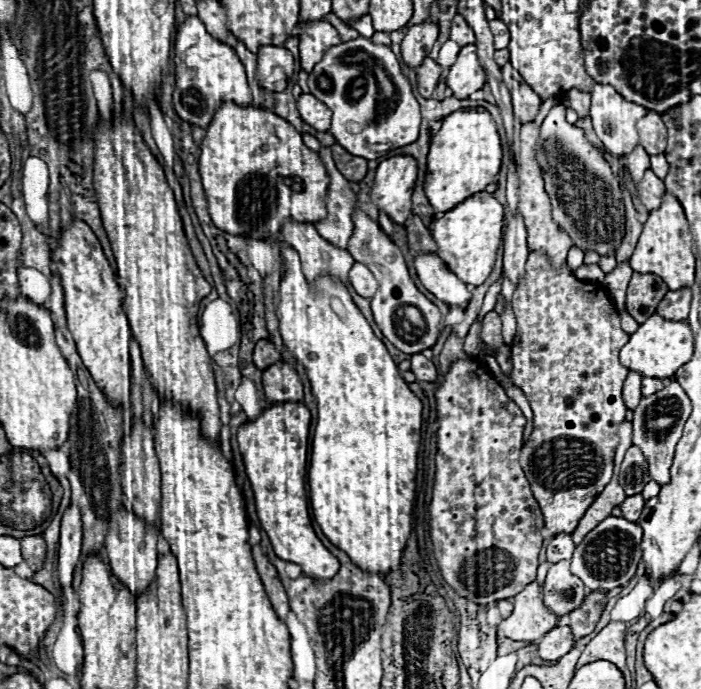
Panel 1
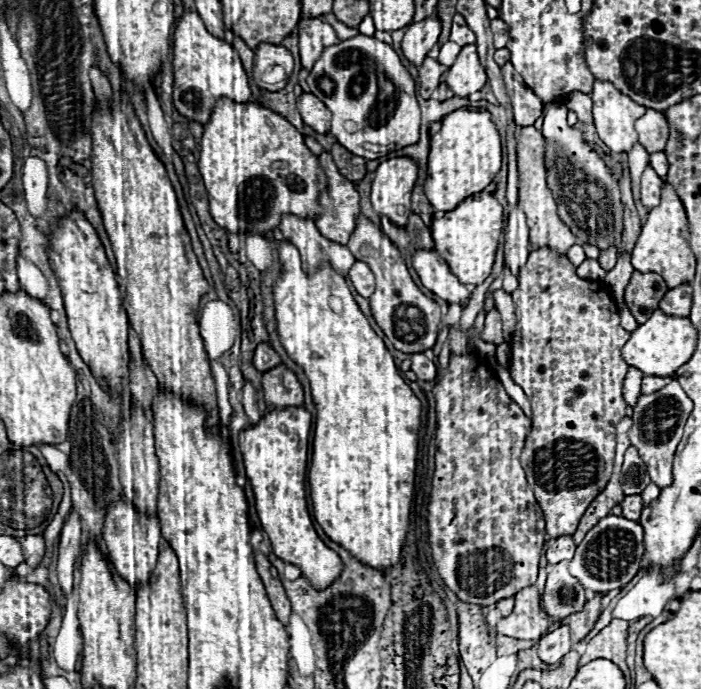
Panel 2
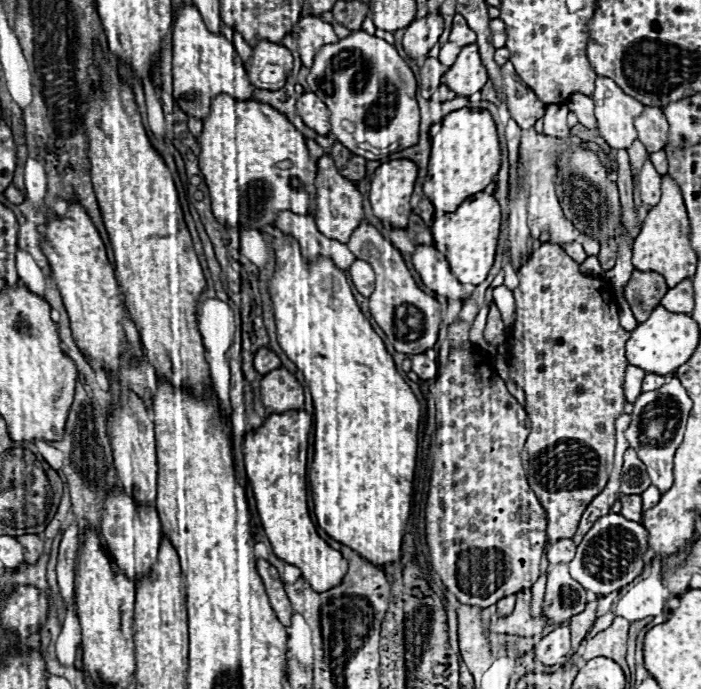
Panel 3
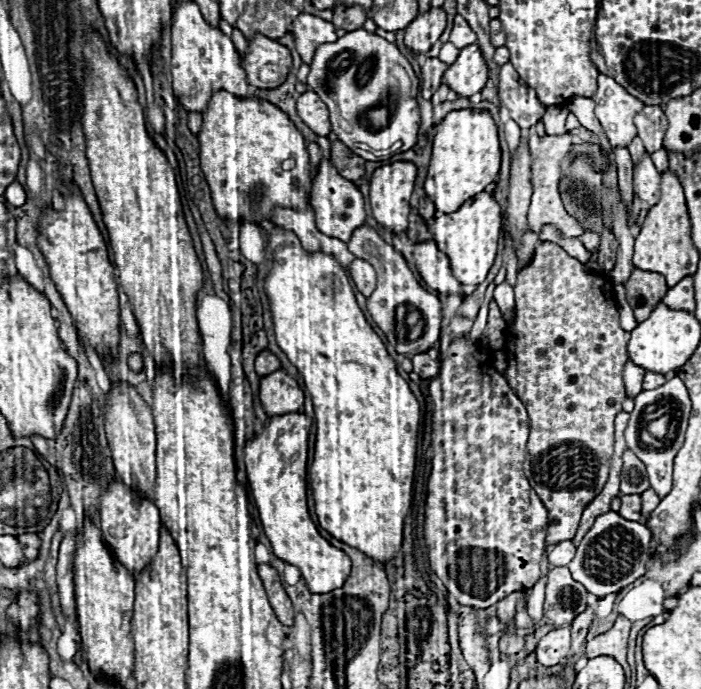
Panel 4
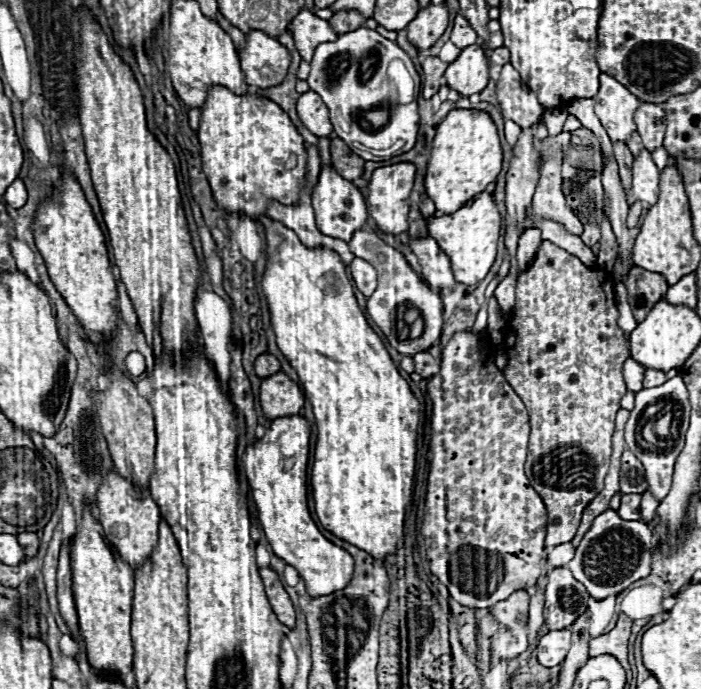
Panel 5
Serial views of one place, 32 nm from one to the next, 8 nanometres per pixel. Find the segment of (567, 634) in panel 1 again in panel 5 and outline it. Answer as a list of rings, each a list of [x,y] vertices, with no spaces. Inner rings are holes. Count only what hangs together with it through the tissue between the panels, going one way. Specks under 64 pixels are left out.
[[[568,628],[550,630],[538,642],[538,648],[536,648],[538,662],[546,668],[558,666],[564,662],[568,650],[570,650],[570,630]]]

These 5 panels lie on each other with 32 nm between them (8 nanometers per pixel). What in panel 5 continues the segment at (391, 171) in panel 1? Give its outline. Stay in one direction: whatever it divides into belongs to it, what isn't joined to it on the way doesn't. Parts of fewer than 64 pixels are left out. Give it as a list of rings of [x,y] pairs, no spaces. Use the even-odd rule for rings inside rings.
[[[398,162],[398,164],[382,166],[382,168],[374,170],[374,174],[370,178],[370,186],[368,186],[368,204],[370,204],[370,216],[374,218],[374,222],[378,224],[378,228],[382,232],[388,232],[388,234],[406,232],[408,210],[410,210],[408,198],[412,192],[414,176],[416,176],[416,168],[410,162]]]

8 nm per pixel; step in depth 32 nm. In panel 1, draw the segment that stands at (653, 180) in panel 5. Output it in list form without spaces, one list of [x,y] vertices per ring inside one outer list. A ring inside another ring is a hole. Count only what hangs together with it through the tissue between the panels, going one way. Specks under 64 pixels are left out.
[[[646,170],[642,182],[640,182],[640,188],[638,188],[638,194],[640,194],[640,200],[642,204],[648,208],[648,210],[654,210],[662,204],[662,196],[664,196],[664,182],[660,178],[656,178],[656,174],[652,170]]]

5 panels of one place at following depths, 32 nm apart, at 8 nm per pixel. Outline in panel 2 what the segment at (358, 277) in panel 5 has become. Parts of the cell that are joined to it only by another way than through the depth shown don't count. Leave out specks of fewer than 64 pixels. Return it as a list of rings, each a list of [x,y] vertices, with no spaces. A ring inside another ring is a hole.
[[[354,262],[354,266],[350,268],[350,282],[354,284],[356,292],[364,298],[370,298],[374,294],[376,282],[374,282],[374,274],[368,268],[368,264],[364,262]]]

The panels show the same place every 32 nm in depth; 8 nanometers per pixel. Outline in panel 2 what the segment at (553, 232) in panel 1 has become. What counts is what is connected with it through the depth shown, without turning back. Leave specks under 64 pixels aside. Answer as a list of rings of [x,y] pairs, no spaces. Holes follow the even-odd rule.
[[[526,126],[520,132],[520,146],[518,146],[518,174],[520,174],[520,206],[526,214],[526,224],[530,230],[530,246],[532,250],[550,248],[560,256],[566,256],[568,248],[574,244],[574,236],[564,222],[560,222],[556,214],[556,204],[547,186],[547,177],[550,169],[545,162],[548,142],[544,142],[542,134],[536,126]]]

